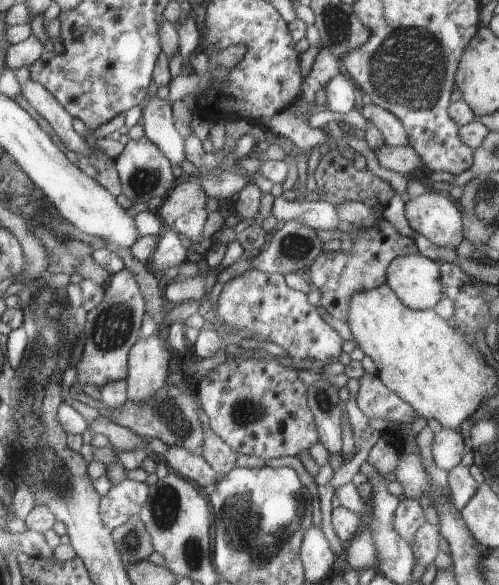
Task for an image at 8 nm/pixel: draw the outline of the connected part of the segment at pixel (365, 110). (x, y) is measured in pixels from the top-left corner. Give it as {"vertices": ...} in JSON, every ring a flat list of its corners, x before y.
{"vertices":[[373,103,363,104,358,111,368,124,374,124,375,128,382,132,387,145,392,147,409,145,405,127,394,114]]}

